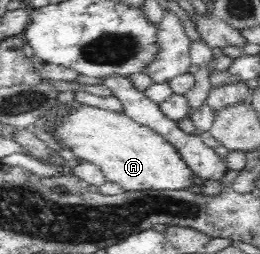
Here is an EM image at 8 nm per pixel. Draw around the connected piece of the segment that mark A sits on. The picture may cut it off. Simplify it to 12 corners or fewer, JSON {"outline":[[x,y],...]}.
{"outline":[[81,106],[55,134],[124,191],[188,190],[194,171],[127,114]]}

